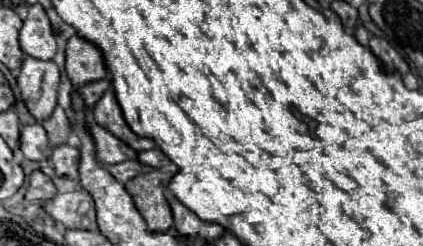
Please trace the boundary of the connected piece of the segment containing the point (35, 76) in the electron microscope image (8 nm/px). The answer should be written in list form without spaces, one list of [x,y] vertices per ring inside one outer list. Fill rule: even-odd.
[[[27,57],[23,61],[17,85],[25,107],[39,123],[45,121],[57,105],[59,79],[61,69],[55,61],[41,61],[35,57]]]

